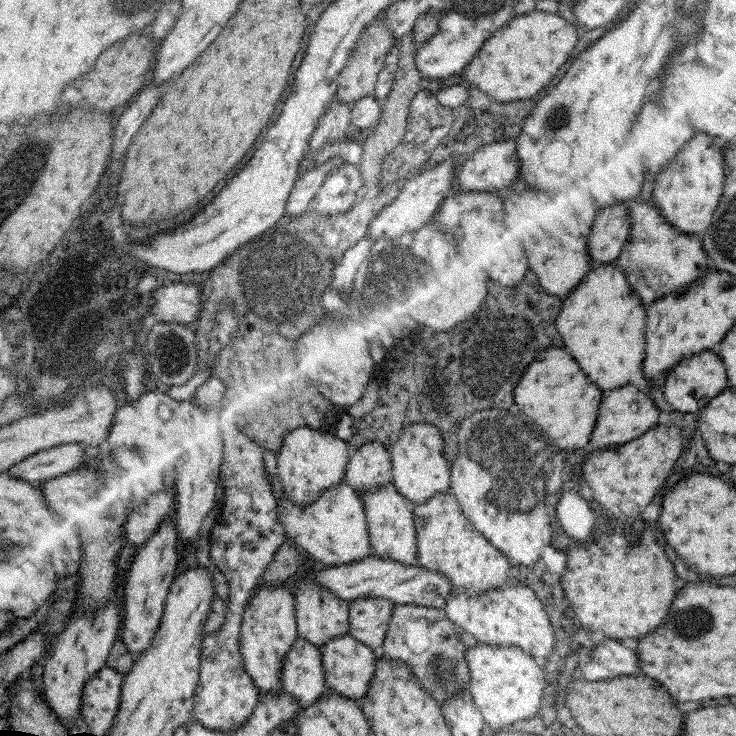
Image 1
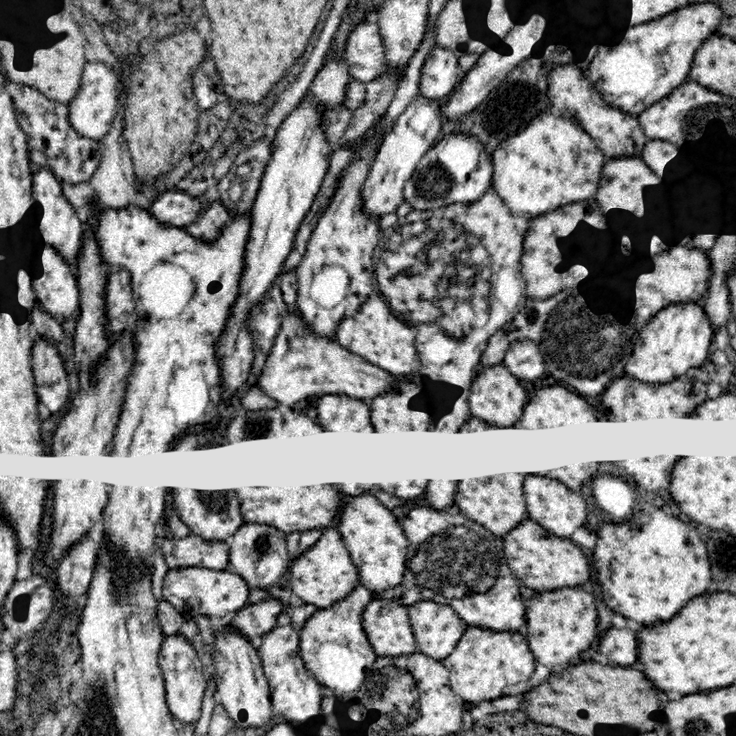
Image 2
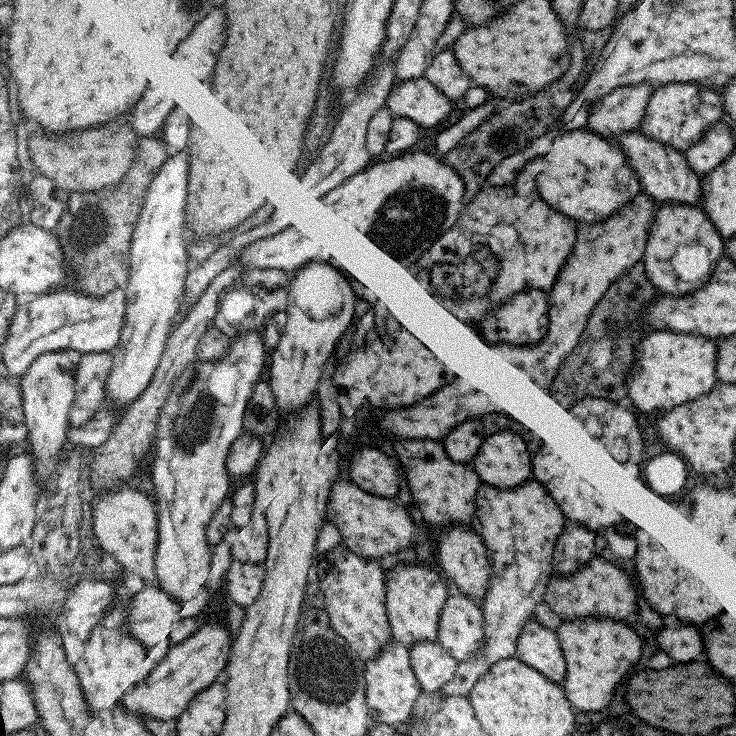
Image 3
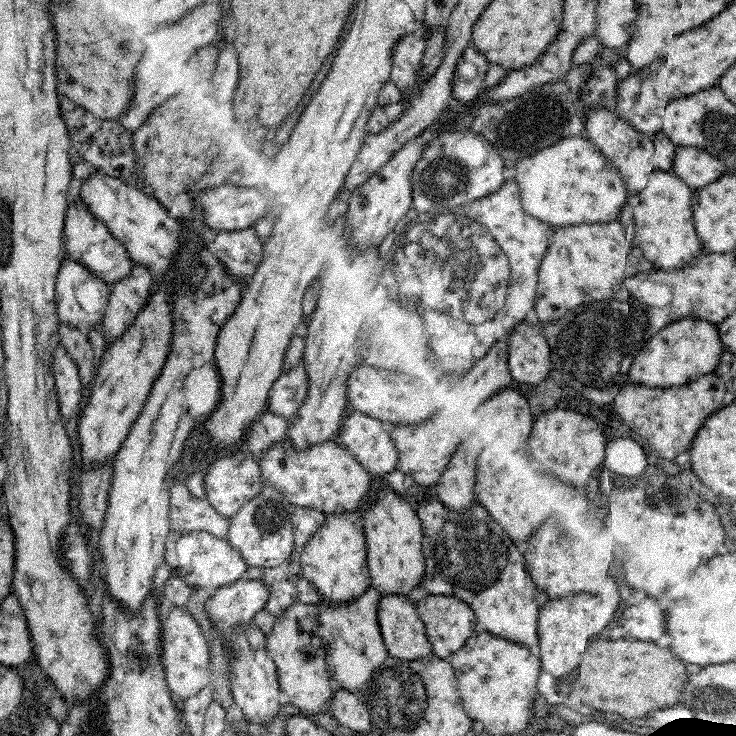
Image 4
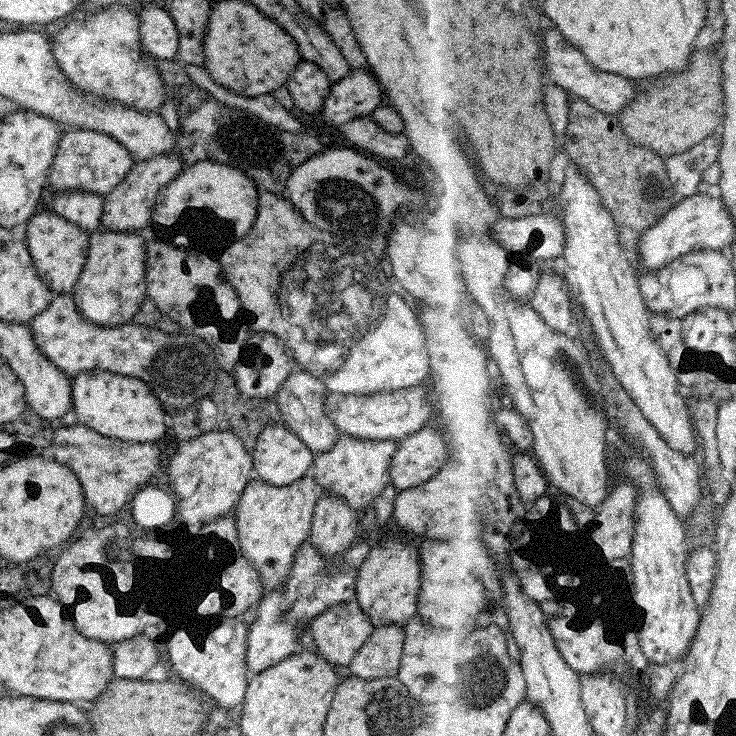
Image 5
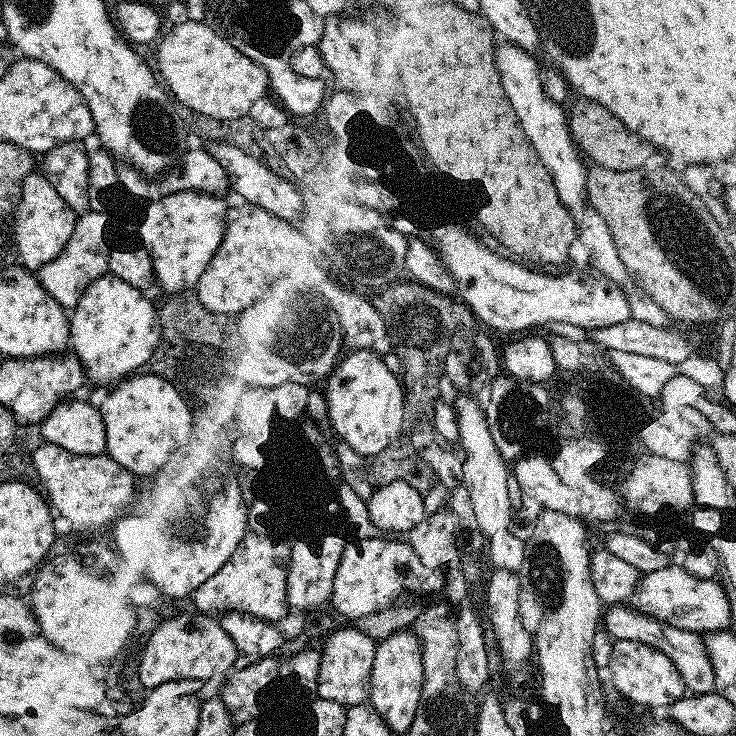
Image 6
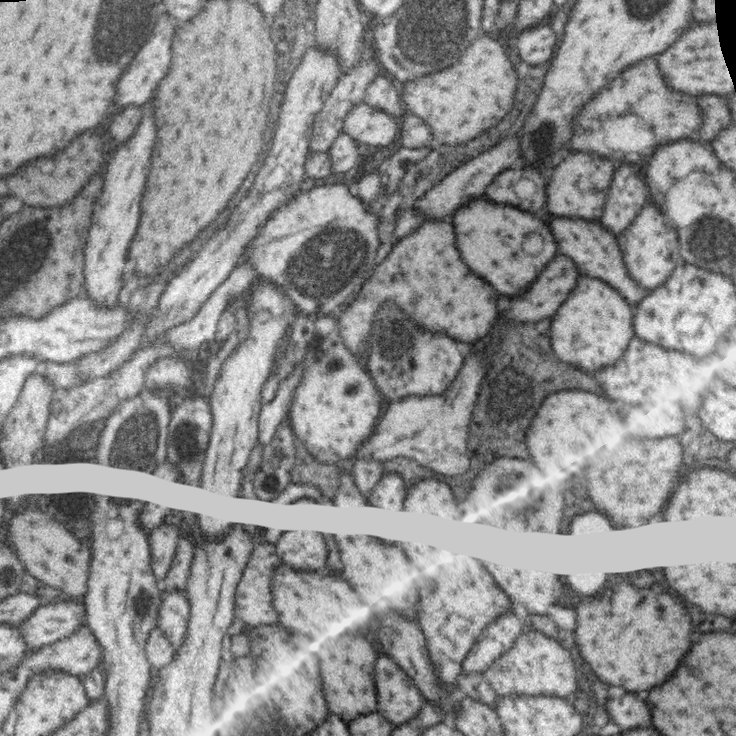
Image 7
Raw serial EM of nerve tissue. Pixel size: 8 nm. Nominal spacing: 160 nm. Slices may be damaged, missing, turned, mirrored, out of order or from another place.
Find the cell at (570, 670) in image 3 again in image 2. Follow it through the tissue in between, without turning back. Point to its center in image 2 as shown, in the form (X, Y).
(562, 623)

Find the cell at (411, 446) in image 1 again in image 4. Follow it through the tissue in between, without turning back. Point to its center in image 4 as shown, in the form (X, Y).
(501, 425)

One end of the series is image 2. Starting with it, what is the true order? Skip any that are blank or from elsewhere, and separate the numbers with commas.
2, 4, 5, 3, 7, 6, 1

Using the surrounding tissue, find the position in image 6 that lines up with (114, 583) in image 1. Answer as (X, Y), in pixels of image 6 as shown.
(549, 672)

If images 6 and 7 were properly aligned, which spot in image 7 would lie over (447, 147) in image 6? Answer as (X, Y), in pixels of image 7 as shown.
(236, 163)

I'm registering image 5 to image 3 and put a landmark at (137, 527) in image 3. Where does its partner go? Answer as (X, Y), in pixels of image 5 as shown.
(637, 501)

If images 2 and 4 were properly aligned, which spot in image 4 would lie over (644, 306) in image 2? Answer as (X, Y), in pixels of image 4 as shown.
(659, 309)

